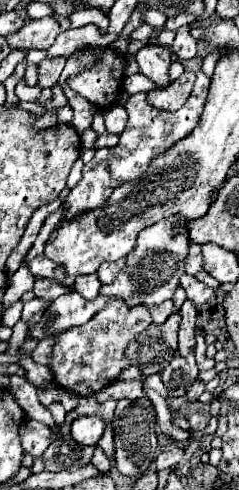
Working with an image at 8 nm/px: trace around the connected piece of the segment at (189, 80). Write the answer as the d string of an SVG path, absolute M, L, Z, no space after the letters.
M185 71L166 89L155 89L147 92L147 101L158 109L177 111L186 103L186 99L190 97L194 81L196 81L196 74Z

